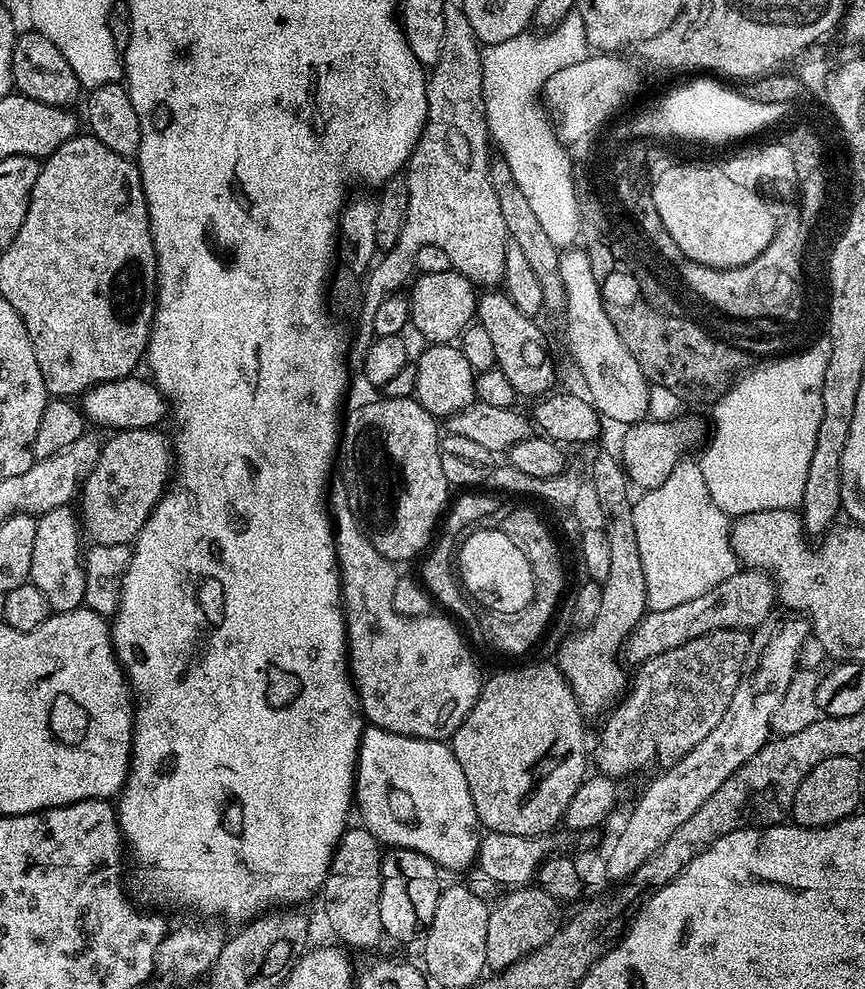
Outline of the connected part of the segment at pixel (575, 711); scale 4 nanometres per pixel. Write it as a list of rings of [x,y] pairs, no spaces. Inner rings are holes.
[[[555,663],[552,664],[528,664],[525,668],[512,668],[509,672],[500,672],[483,681],[478,698],[472,709],[466,714],[462,726],[450,738],[450,747],[454,758],[458,758],[458,766],[462,766],[462,774],[466,774],[466,786],[470,786],[470,798],[474,798],[474,810],[478,814],[481,825],[489,832],[501,832],[502,834],[518,834],[519,836],[542,836],[551,833],[555,824],[559,825],[564,819],[566,806],[570,806],[568,797],[568,750],[570,748],[590,748],[589,737],[584,733],[585,713],[576,695],[572,693],[572,687],[568,685],[568,679]]]

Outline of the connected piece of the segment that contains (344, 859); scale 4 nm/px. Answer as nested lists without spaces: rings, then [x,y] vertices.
[[[363,826],[349,827],[340,839],[336,853],[332,855],[328,876],[322,885],[324,916],[328,919],[333,934],[337,936],[336,940],[349,949],[372,948],[379,940],[385,939],[380,905],[381,859],[381,844],[374,838],[374,834],[370,834],[370,830]]]

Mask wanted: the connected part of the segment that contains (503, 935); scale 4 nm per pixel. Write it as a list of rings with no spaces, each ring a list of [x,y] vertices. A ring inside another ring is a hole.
[[[525,886],[505,891],[491,905],[488,914],[486,926],[488,968],[492,970],[509,968],[514,962],[523,960],[526,954],[538,950],[538,946],[546,946],[546,942],[554,938],[556,929],[562,923],[560,911],[562,908],[557,900],[550,898],[550,894],[543,892],[538,886]]]

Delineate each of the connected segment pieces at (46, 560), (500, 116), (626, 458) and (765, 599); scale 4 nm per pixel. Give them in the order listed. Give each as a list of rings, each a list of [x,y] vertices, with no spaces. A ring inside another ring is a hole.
[[[71,507],[50,510],[36,521],[34,554],[30,558],[30,583],[46,594],[46,602],[53,613],[69,612],[81,607],[86,594],[84,558],[80,548],[82,524]]]
[[[576,10],[562,18],[556,28],[543,34],[525,30],[514,38],[487,45],[482,52],[484,116],[488,120],[491,139],[495,147],[496,144],[500,147],[499,155],[510,166],[550,242],[557,246],[577,243],[580,235],[579,206],[573,180],[574,160],[556,134],[553,121],[542,103],[542,93],[545,82],[555,72],[574,66],[574,62],[582,62],[589,54],[586,30]]]
[[[681,415],[674,420],[653,420],[645,418],[637,424],[627,425],[624,441],[620,444],[618,455],[623,463],[624,472],[629,481],[640,490],[657,488],[666,482],[666,478],[674,470],[680,460],[689,455],[688,452],[696,443],[699,445],[706,436],[706,424],[696,416]]]
[[[756,569],[738,570],[730,578],[723,579],[714,588],[701,597],[692,598],[688,602],[674,606],[673,609],[645,613],[644,617],[632,629],[622,645],[625,660],[639,666],[666,650],[685,645],[703,634],[718,629],[742,629],[750,632],[760,627],[771,617],[773,606],[776,606],[775,584],[765,572]]]

